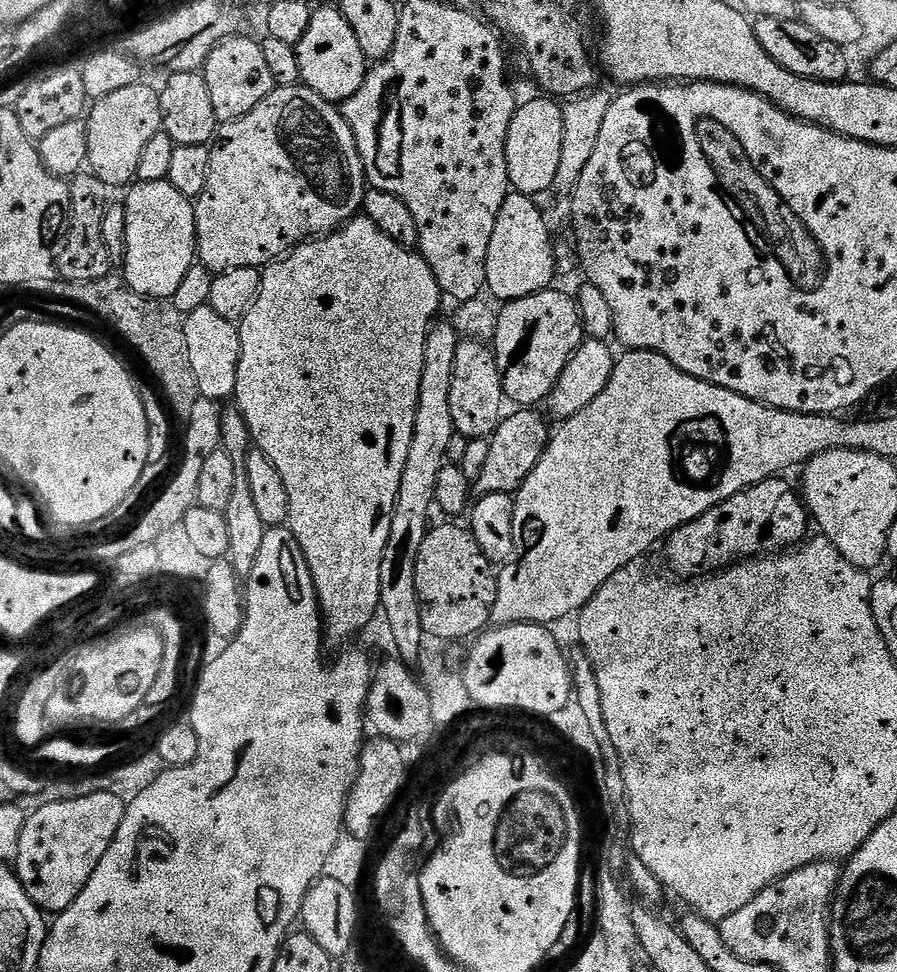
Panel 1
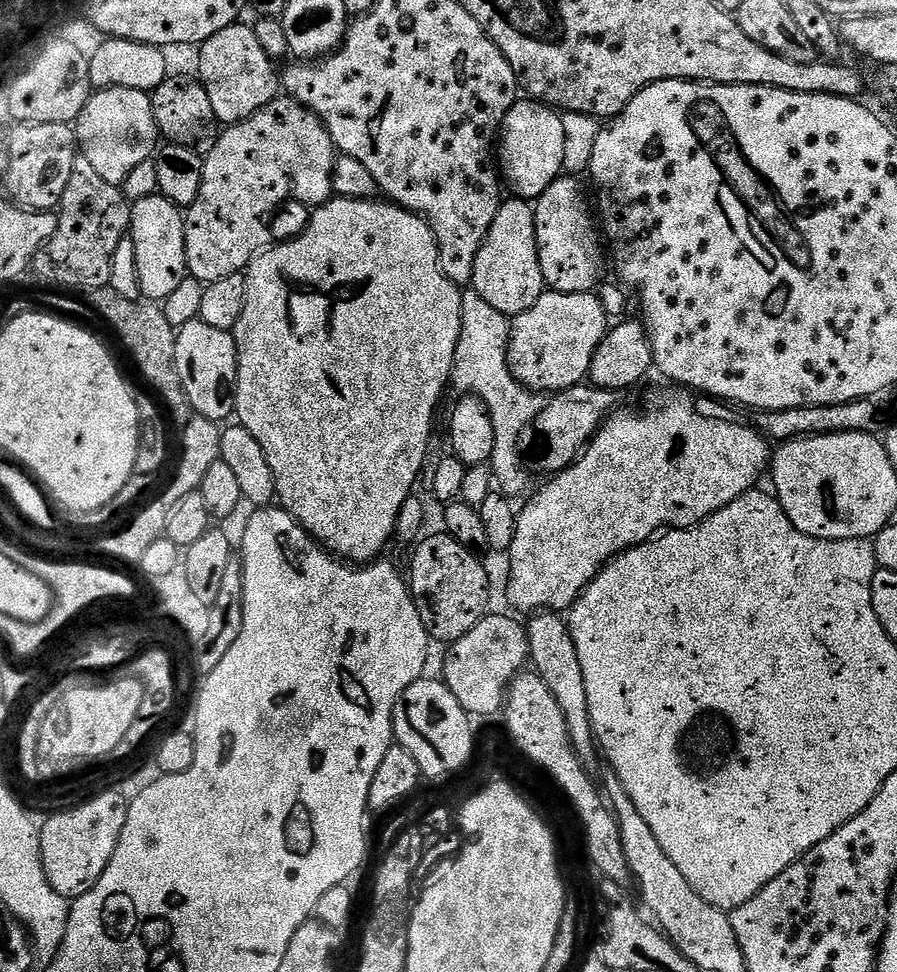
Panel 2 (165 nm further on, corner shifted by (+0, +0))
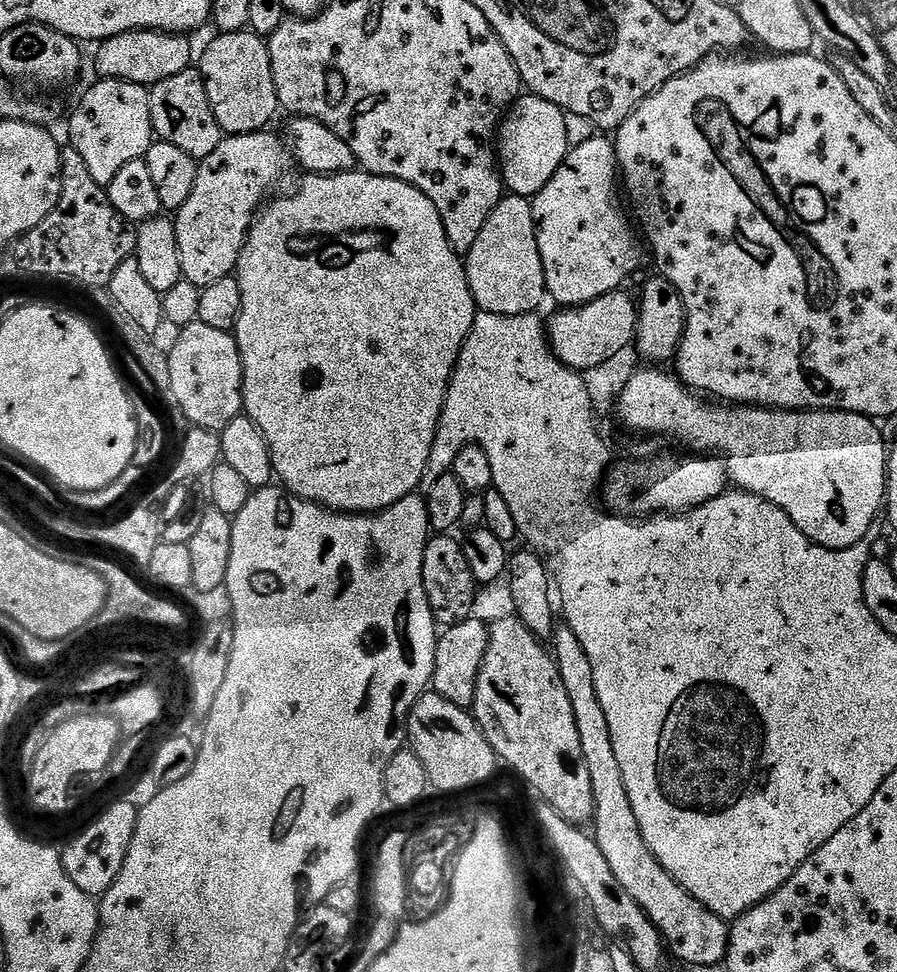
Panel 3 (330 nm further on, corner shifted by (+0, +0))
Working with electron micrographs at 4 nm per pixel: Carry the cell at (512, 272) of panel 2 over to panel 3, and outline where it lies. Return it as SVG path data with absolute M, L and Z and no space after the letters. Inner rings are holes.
M508 194L494 206L490 218L478 230L474 246L466 253L464 269L470 294L480 312L521 316L537 311L536 307L546 300L546 278L529 197Z

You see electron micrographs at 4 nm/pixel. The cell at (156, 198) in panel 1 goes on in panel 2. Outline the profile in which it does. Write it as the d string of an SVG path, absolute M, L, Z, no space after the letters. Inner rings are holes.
M159 194L135 201L131 205L131 209L130 239L134 242L134 254L138 254L140 291L149 301L163 302L167 296L174 294L174 290L178 290L178 286L182 286L182 282L189 275L188 259L186 258L186 234L184 233L185 213L177 204Z

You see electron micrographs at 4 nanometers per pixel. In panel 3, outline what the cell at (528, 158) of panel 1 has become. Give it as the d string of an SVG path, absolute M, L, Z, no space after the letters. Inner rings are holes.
M521 95L508 109L498 129L498 171L505 189L513 196L537 196L546 182L558 174L569 151L565 112L549 100Z

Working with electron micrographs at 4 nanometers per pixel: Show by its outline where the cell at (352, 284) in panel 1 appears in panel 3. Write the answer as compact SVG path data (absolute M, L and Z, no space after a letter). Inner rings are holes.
M363 170L339 172L333 176L308 174L303 178L305 180L293 196L276 200L272 205L269 203L259 213L248 239L244 241L244 249L240 251L240 261L236 264L234 275L238 286L242 286L242 310L234 335L244 367L243 411L260 428L270 450L272 471L292 495L311 504L320 504L331 512L383 512L399 500L413 495L416 487L419 489L424 483L424 471L448 397L448 384L452 381L452 372L474 326L478 309L470 294L461 253L453 250L434 202L430 202L422 190L413 184L375 176Z

